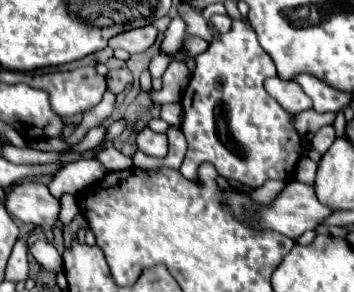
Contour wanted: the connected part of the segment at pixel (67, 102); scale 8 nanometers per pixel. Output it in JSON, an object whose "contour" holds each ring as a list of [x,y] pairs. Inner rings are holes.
{"contour":[[[78,67],[72,71],[56,71],[56,73],[42,73],[42,75],[16,71],[16,83],[28,83],[30,87],[48,91],[52,109],[62,117],[72,117],[76,113],[90,111],[94,105],[100,103],[104,91],[106,91],[106,77],[98,75],[94,67]]]}

